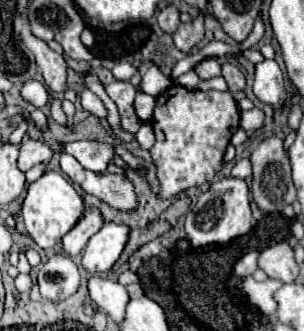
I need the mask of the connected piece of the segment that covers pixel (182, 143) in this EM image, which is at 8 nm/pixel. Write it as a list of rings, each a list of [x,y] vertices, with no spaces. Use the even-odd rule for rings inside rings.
[[[230,62],[222,64],[222,76],[228,82],[230,92],[202,92],[172,84],[164,94],[156,98],[156,108],[152,116],[156,142],[150,148],[150,156],[156,166],[156,178],[160,182],[160,198],[164,200],[174,198],[188,188],[210,182],[224,164],[224,150],[232,134],[238,130],[240,122],[240,110],[232,94],[242,90],[246,82],[242,72]]]

